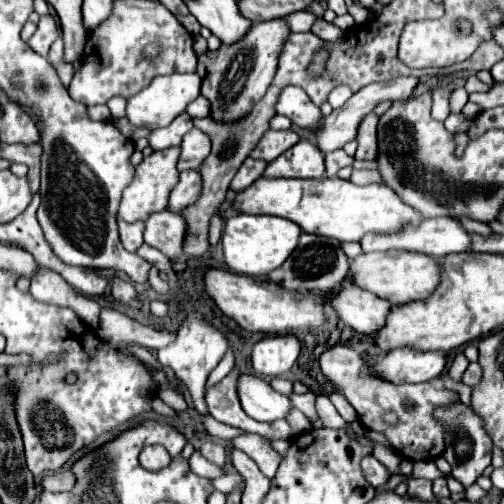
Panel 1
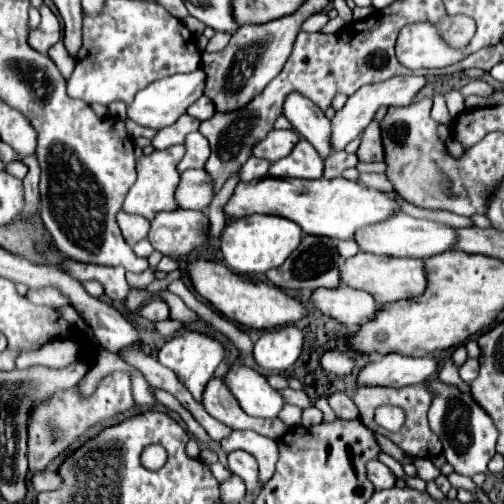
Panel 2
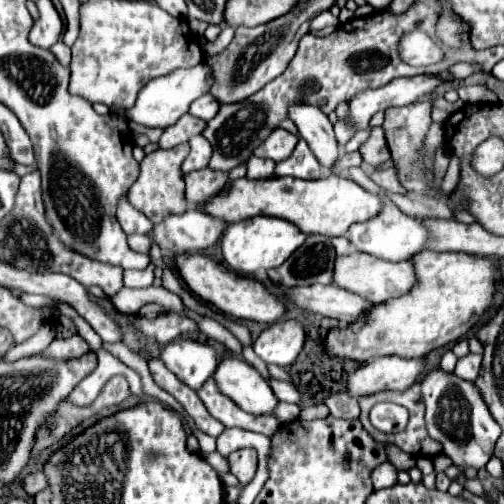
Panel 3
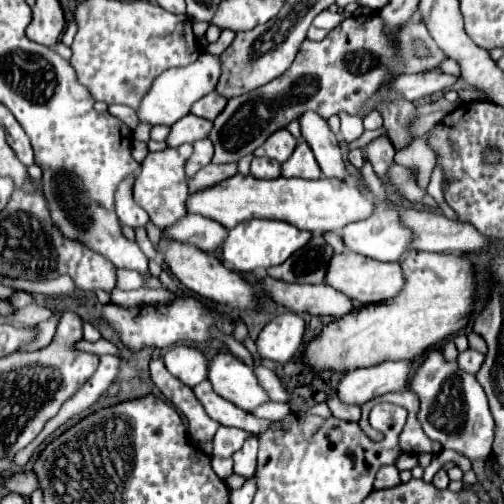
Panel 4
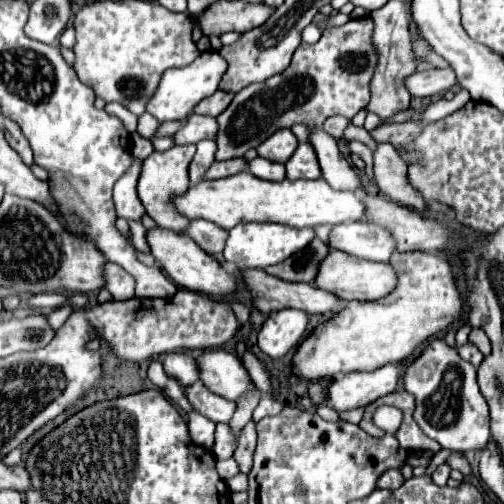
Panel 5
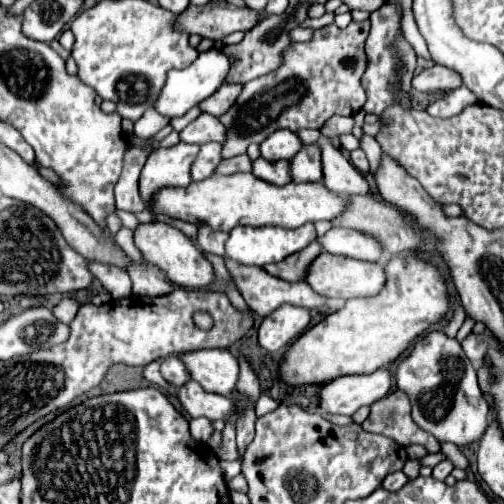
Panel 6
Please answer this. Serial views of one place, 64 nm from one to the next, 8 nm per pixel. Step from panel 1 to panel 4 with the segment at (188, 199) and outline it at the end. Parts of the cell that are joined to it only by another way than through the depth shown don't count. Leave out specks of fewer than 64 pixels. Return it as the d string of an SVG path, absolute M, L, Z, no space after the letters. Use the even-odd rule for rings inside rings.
M208 164L194 178L188 180L188 186L190 186L190 192L198 192L198 190L204 190L216 182L222 182L234 174L238 174L238 164Z

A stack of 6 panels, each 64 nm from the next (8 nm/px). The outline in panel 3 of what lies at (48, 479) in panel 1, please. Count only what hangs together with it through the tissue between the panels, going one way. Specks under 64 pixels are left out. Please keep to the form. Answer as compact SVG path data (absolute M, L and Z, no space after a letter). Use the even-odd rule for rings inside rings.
M38 470L38 472L32 472L32 474L24 476L24 478L20 480L20 486L26 490L26 494L34 496L34 494L38 494L40 490L44 490L44 488L48 486L48 480L46 480L46 476Z

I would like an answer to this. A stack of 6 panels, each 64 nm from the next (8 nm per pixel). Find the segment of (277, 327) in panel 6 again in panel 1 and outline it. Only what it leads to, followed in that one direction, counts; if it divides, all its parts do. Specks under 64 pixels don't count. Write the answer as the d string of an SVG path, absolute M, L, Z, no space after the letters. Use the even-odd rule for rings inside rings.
M294 334L266 336L252 348L252 370L256 376L274 378L292 368L300 356L300 340Z

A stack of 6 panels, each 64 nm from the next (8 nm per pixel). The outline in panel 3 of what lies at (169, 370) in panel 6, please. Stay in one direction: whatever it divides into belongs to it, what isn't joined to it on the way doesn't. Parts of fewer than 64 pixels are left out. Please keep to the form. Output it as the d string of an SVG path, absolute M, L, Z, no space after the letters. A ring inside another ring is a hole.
M180 336L172 344L166 344L160 358L164 360L166 368L176 374L178 380L194 390L198 390L204 380L212 376L218 364L216 350L212 346L194 342L186 336Z

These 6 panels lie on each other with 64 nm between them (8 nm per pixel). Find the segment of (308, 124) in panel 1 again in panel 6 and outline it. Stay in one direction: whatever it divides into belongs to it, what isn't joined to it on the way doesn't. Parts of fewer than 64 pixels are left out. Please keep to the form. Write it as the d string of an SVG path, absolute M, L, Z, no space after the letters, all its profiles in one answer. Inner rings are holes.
M320 138L318 146L322 150L322 166L324 166L324 186L336 194L368 194L368 182L350 160L344 158L340 148L336 148L328 138Z

